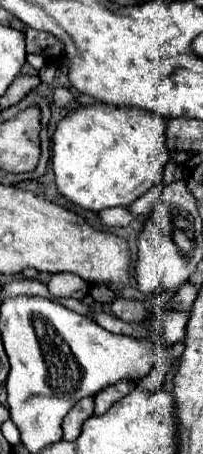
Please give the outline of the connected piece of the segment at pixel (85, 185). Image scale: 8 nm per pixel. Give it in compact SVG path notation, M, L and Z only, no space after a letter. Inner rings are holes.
M95 103L77 107L67 113L53 133L53 157L51 167L59 193L71 203L87 211L103 211L107 207L127 207L147 189L161 183L164 167L169 161L169 149L165 145L167 123L161 115L143 111L139 107L115 107L107 103Z

